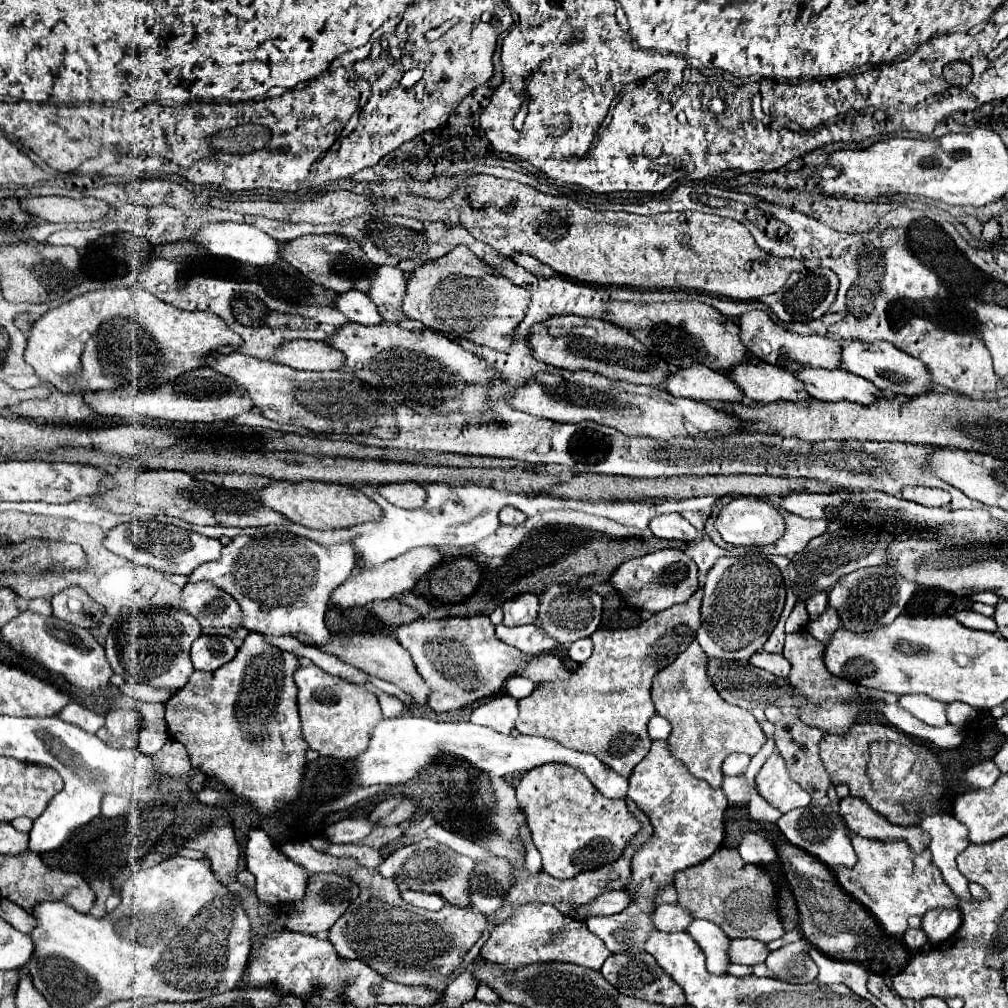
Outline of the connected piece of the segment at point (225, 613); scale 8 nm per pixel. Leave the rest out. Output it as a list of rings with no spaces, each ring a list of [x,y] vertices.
[[[209,581],[187,583],[183,587],[181,599],[181,609],[195,615],[201,627],[243,627],[243,613],[239,603],[235,603],[231,595]]]

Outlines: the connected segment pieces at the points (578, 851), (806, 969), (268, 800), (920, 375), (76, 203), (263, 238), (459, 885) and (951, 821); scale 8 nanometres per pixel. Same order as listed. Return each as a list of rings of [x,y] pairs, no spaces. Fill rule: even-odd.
[[[547,763],[527,771],[515,791],[517,791],[519,805],[523,807],[523,813],[527,817],[527,825],[533,833],[533,843],[543,857],[543,871],[567,873],[567,879],[579,873],[581,863],[595,863],[595,867],[601,867],[615,861],[625,849],[627,841],[641,827],[637,819],[627,811],[627,805],[623,799],[603,797],[595,789],[595,785],[591,785],[587,775],[583,775],[581,769],[569,767],[565,763]]]
[[[803,939],[783,945],[777,951],[771,951],[765,965],[781,979],[789,983],[809,983],[817,975],[813,959],[807,955],[807,945]]]
[[[249,633],[239,655],[227,667],[219,671],[193,671],[189,683],[179,689],[165,705],[165,721],[171,739],[185,745],[191,765],[217,779],[235,795],[247,799],[259,813],[271,815],[287,807],[299,797],[301,781],[305,777],[305,755],[307,743],[301,735],[301,723],[295,707],[297,687],[293,681],[293,671],[299,667],[297,655],[279,651],[263,641],[263,635]]]
[[[851,341],[843,345],[843,367],[859,377],[869,379],[875,387],[889,391],[893,395],[923,395],[935,389],[935,383],[931,379],[931,371],[915,357],[895,349],[891,343],[879,341],[879,343],[859,343],[859,341]]]
[[[25,197],[21,205],[35,219],[49,223],[87,223],[103,219],[113,211],[107,201],[95,197]]]
[[[205,223],[195,235],[195,243],[205,247],[217,257],[229,257],[241,263],[251,263],[251,265],[261,265],[261,267],[275,265],[283,259],[283,243],[275,241],[261,229],[253,225],[245,225],[245,223]]]
[[[423,839],[419,843],[407,845],[391,853],[387,859],[381,861],[381,865],[375,869],[381,877],[393,879],[397,885],[407,887],[411,891],[421,893],[433,893],[443,897],[449,905],[455,907],[473,907],[471,905],[471,875],[475,869],[475,861],[471,857],[455,853],[451,847],[437,843],[433,839]],[[457,863],[463,863],[463,867],[457,867]]]
[[[937,813],[931,817],[923,817],[919,827],[923,827],[931,835],[931,853],[935,865],[941,869],[945,883],[951,887],[951,891],[963,899],[971,901],[971,893],[967,889],[969,881],[957,871],[955,857],[971,843],[967,827],[957,821],[951,813]]]

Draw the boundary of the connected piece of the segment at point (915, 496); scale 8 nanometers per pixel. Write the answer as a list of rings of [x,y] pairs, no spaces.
[[[905,487],[903,499],[925,505],[925,507],[945,507],[951,501],[951,495],[943,489],[929,489],[929,487]]]

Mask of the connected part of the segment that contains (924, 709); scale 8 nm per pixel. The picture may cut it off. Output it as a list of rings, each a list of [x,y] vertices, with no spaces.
[[[903,695],[899,703],[917,719],[923,719],[923,723],[931,727],[947,725],[947,703],[943,701],[931,699],[929,695]]]

